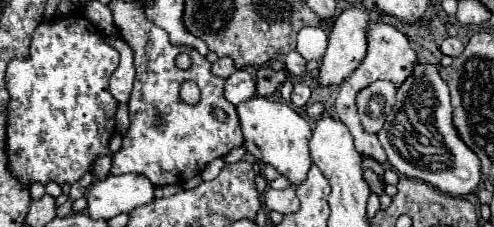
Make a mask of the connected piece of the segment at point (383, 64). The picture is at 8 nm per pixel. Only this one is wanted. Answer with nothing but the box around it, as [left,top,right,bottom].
[335,23,419,165]

